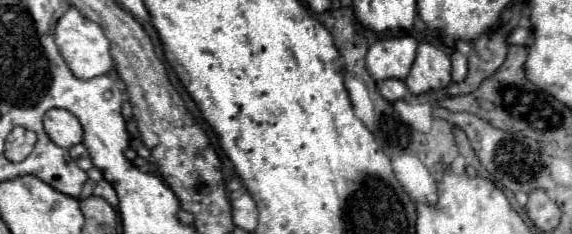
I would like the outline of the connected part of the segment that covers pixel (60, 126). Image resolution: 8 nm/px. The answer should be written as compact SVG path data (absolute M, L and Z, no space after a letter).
M50 109L44 115L44 131L48 137L64 149L70 149L82 141L80 121L66 109Z

